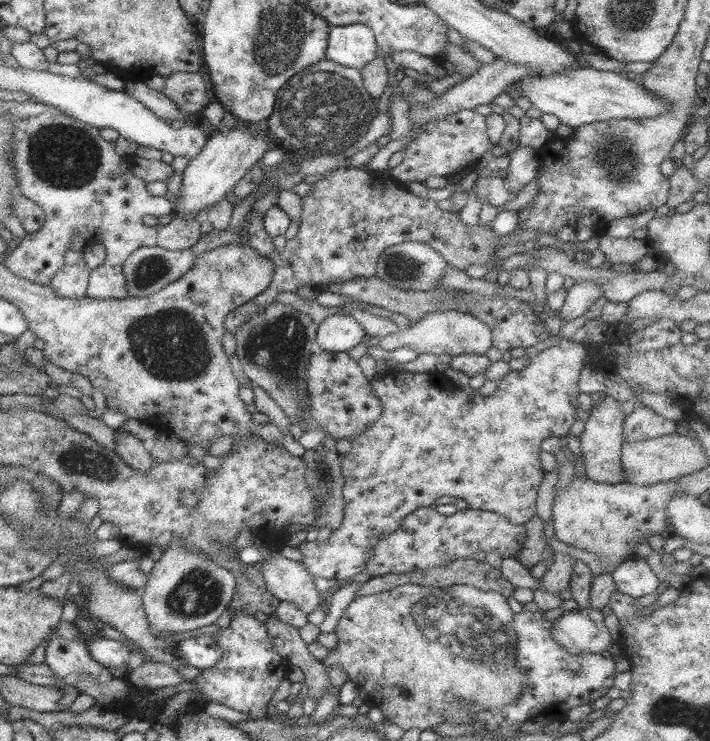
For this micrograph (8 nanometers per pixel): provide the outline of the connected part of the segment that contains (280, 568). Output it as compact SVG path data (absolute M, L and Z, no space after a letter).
M280 554L269 555L261 559L261 575L267 591L277 600L295 604L305 615L317 608L320 593L313 585L313 577L300 561Z

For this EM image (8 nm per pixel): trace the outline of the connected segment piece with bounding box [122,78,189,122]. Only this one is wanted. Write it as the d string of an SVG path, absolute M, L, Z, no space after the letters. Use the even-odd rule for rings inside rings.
M143 78L134 81L125 81L123 91L127 95L139 101L141 105L149 109L157 118L172 120L189 120L189 113L181 113L177 105L173 105L161 91L152 90L143 82Z

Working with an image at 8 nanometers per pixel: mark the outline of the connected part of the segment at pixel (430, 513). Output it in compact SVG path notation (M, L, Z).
M419 507L415 509L415 511L407 514L406 517L403 517L403 521L397 526L397 529L391 531L390 534L384 534L384 536L376 542L370 549L371 557L367 559L367 565L363 567L363 571L367 572L367 574L371 574L371 577L373 577L375 575L389 573L408 573L415 569L443 567L447 565L449 561L473 556L473 554L479 551L485 554L489 553L489 551L497 551L502 559L507 557L515 558L525 540L526 533L523 525L512 525L507 519L504 519L497 513L463 509L462 511L456 511L454 514L446 516L437 513L431 507Z

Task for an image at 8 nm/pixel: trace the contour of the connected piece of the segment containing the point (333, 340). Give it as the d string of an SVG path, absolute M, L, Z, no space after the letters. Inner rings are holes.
M333 314L319 322L315 335L316 350L347 353L363 342L365 332L353 316Z

